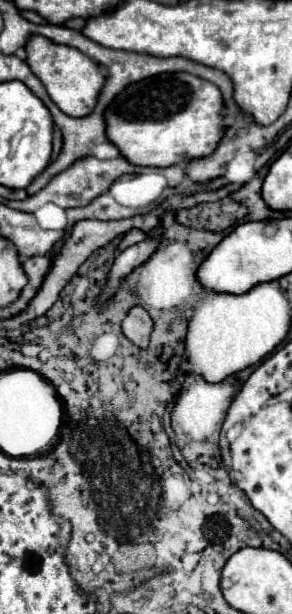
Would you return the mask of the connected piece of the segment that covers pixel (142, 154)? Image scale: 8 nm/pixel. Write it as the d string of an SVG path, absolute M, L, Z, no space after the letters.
M164 73L126 87L106 109L108 139L122 155L144 167L170 167L210 157L224 137L222 93L210 81L190 73Z

